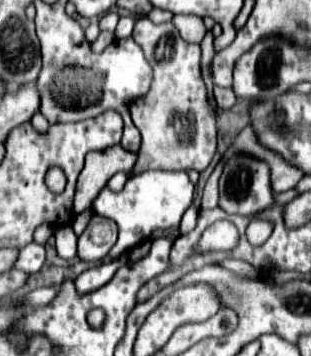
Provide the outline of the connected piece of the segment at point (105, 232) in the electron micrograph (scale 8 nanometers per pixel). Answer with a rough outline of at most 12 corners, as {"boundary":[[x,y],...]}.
{"boundary":[[91,215],[79,259],[101,261],[117,241],[111,219]]}

